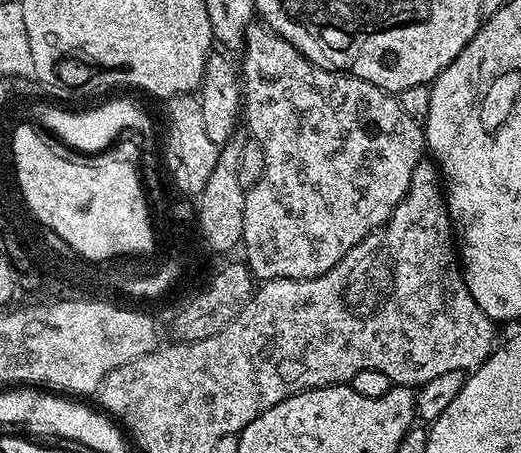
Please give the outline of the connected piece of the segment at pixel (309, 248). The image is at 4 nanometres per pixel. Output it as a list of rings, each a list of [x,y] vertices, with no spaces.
[[[255,22],[248,27],[241,55],[243,55],[241,83],[243,85],[245,124],[251,127],[250,135],[259,143],[261,150],[265,150],[265,174],[252,188],[246,189],[245,222],[241,241],[242,251],[247,251],[245,263],[251,269],[251,275],[259,282],[280,280],[281,278],[293,278],[294,280],[317,278],[321,274],[333,270],[333,266],[337,266],[337,262],[341,262],[341,258],[345,258],[345,254],[349,254],[349,250],[353,250],[353,246],[360,244],[369,233],[382,228],[384,222],[393,214],[393,210],[407,197],[413,172],[425,158],[424,125],[420,121],[418,124],[403,109],[403,104],[399,101],[402,99],[398,95],[373,86],[373,82],[365,82],[357,74],[319,67],[318,64],[300,54],[289,42],[285,42],[285,38],[281,38],[262,23]]]

